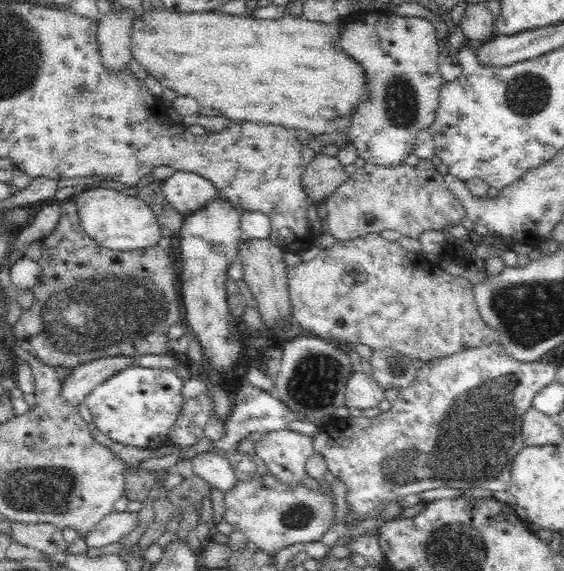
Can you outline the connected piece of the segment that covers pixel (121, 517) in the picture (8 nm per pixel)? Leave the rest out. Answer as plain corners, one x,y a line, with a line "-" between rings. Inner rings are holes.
112,512
99,521
92,531
85,534
85,544
90,547
104,547
119,542
138,525
136,512

